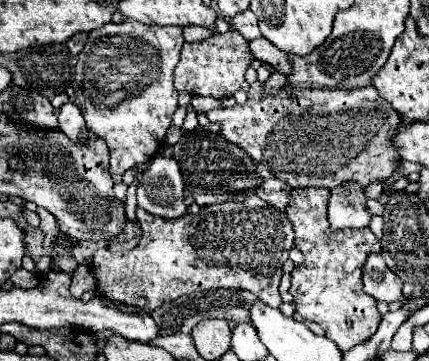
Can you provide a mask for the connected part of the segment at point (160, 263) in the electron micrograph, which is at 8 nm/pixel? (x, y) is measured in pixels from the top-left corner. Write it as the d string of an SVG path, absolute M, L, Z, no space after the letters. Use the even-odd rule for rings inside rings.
M249 195L243 203L229 201L203 207L197 217L163 219L139 209L139 221L143 235L135 249L125 253L95 251L89 269L95 275L99 295L153 311L161 303L193 291L227 287L251 291L269 307L281 307L277 287L283 275L281 265L293 247L293 227L283 211L273 209L257 195Z

